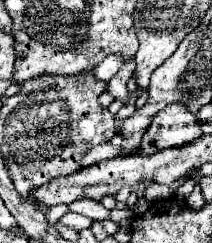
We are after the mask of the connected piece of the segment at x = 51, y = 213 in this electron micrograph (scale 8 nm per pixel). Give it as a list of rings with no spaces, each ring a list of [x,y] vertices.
[[[59,204],[49,208],[45,217],[51,225],[55,225],[63,214],[69,212],[69,206],[66,204]]]

